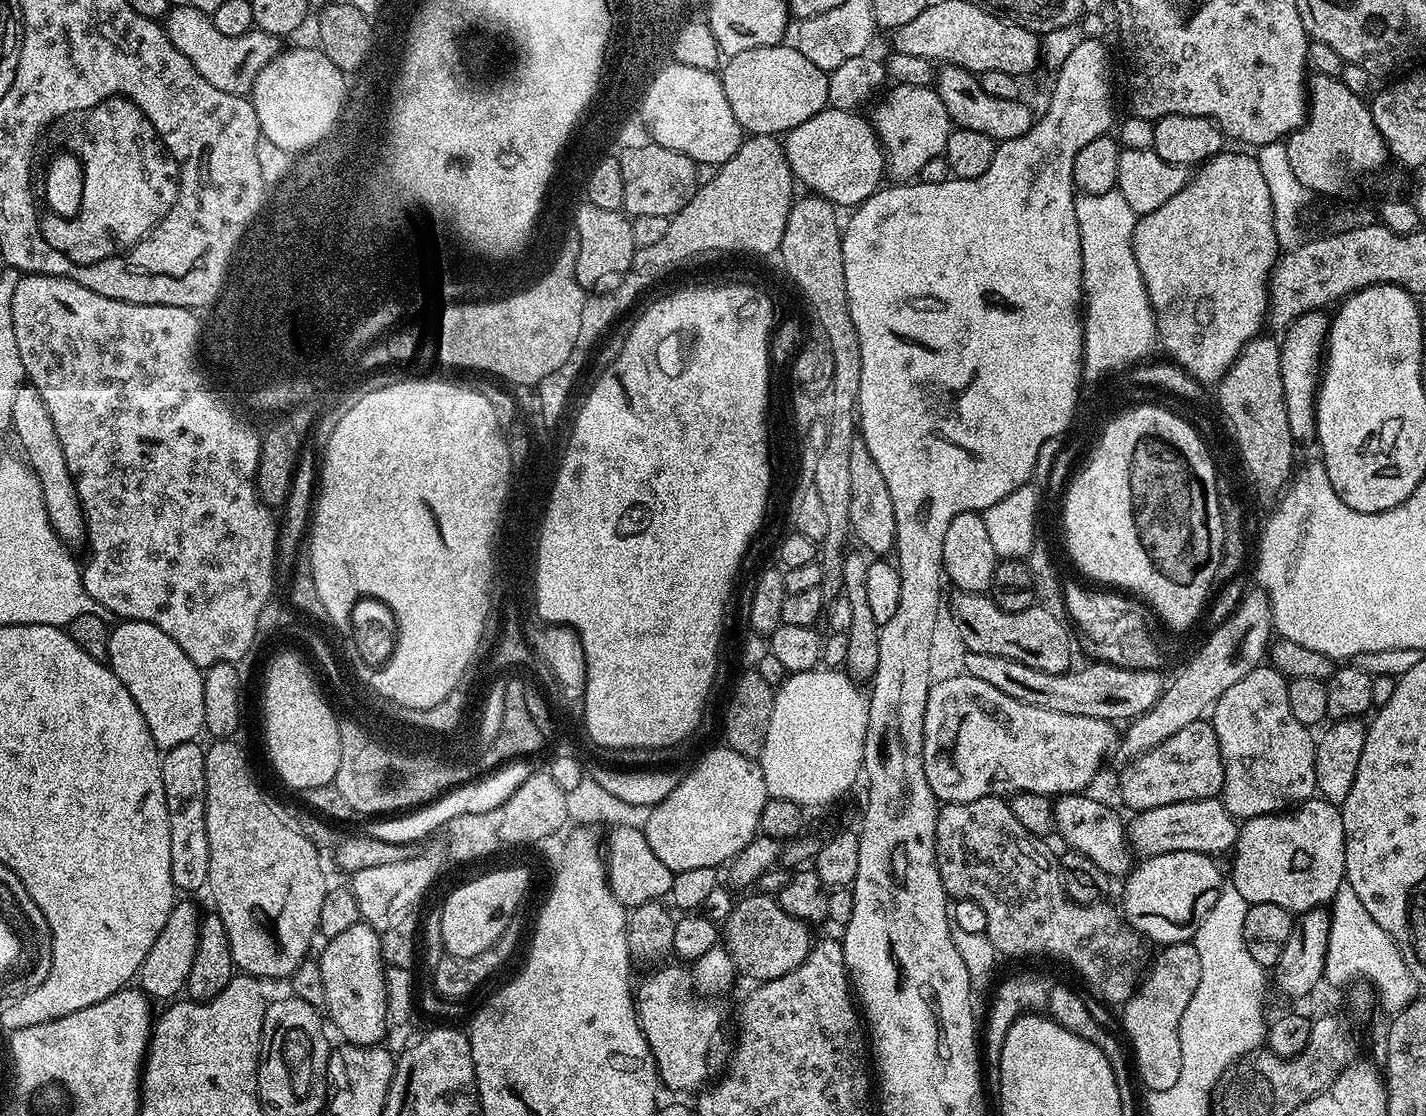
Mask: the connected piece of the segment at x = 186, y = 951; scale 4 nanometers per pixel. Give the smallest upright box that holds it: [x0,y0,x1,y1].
[138,898,202,1002]

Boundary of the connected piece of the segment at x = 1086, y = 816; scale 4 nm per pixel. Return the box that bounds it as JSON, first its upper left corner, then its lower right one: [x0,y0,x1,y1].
[1052,794,1134,878]

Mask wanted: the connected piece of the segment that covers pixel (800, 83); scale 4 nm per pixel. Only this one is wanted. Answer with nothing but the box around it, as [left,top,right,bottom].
[723,46,829,137]

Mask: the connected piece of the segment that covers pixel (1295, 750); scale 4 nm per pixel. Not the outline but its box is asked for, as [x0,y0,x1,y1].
[1210,666,1316,822]

